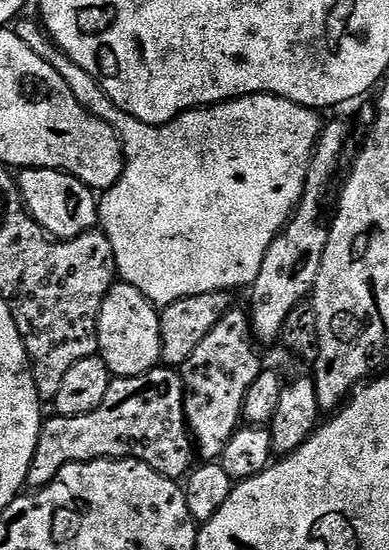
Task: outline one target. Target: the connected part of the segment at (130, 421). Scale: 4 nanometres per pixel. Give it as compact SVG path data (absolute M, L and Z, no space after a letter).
M156 368L141 376L112 377L105 400L93 412L81 416L51 416L46 419L39 433L37 452L29 464L27 486L37 491L50 484L57 472L74 462L92 462L98 458L135 458L149 464L161 476L176 480L186 479L197 462L197 451L191 432L187 428L187 416L183 407L183 376L175 368Z

